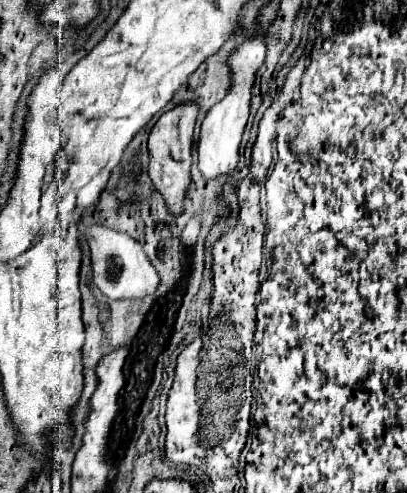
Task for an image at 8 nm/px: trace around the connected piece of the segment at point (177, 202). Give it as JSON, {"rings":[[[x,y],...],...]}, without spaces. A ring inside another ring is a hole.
{"rings":[[[186,103],[166,111],[150,131],[148,149],[150,149],[150,179],[154,187],[166,201],[166,207],[172,215],[184,213],[184,199],[190,187],[190,165],[192,165],[192,131],[196,121],[196,105]]]}

